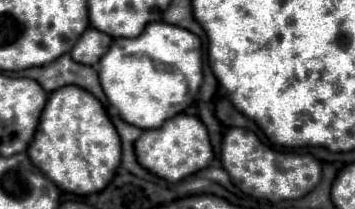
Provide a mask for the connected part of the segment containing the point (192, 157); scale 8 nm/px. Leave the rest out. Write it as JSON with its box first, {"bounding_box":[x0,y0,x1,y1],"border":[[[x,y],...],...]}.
{"bounding_box":[136,114,214,182],"border":[[[176,114],[174,118],[168,118],[160,128],[142,132],[142,136],[136,140],[136,156],[138,162],[152,174],[168,182],[178,182],[184,176],[206,168],[214,158],[214,150],[208,138],[208,130],[198,116]]]}

